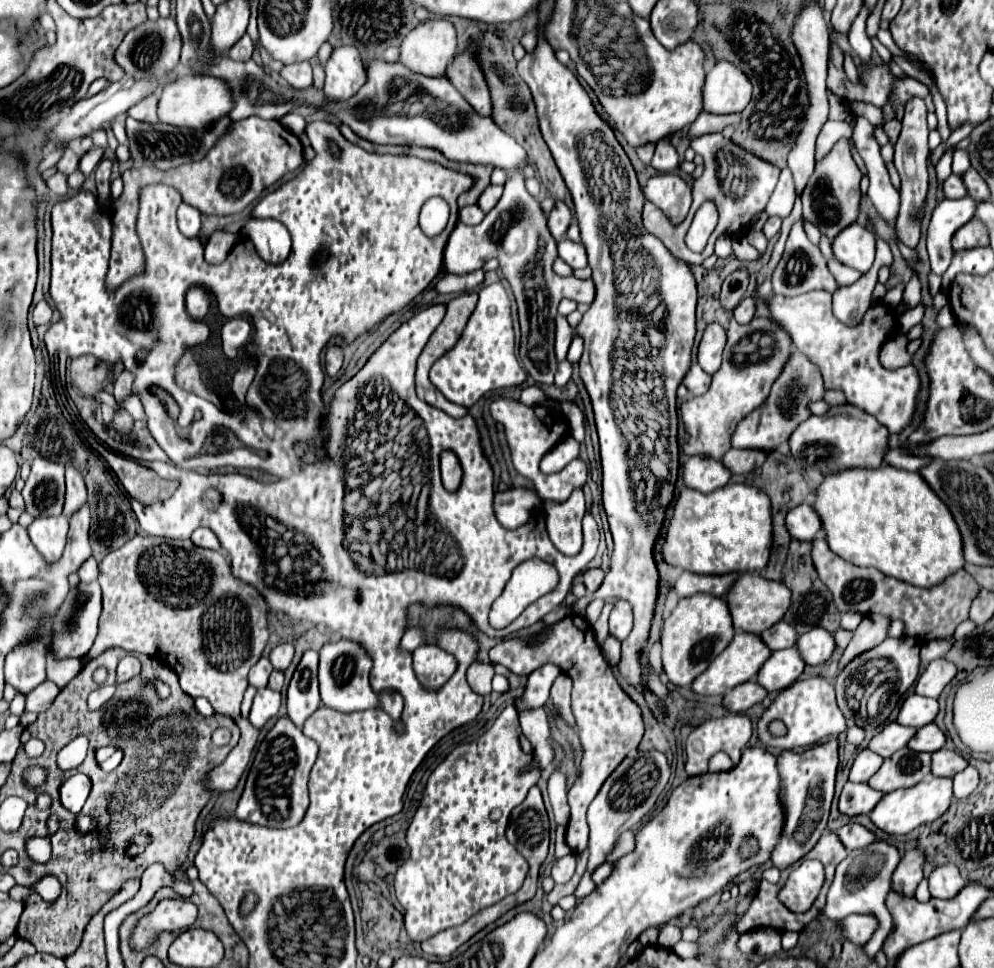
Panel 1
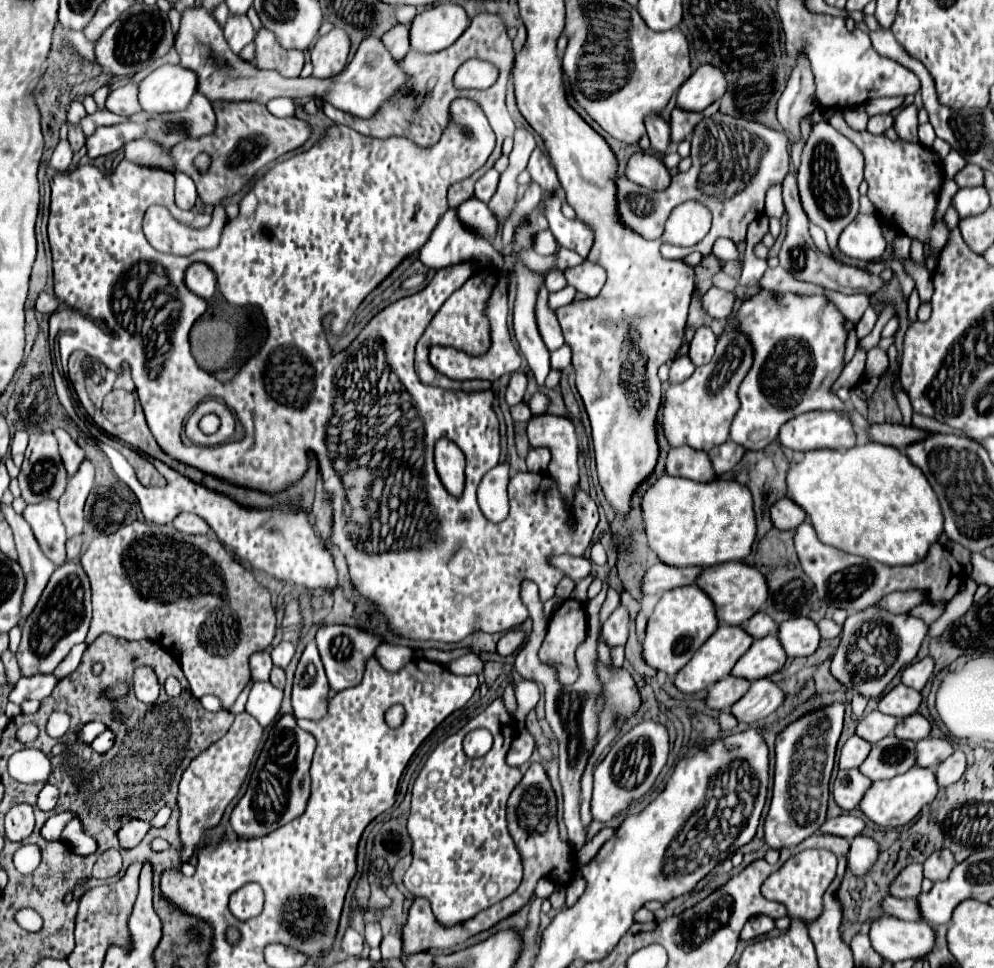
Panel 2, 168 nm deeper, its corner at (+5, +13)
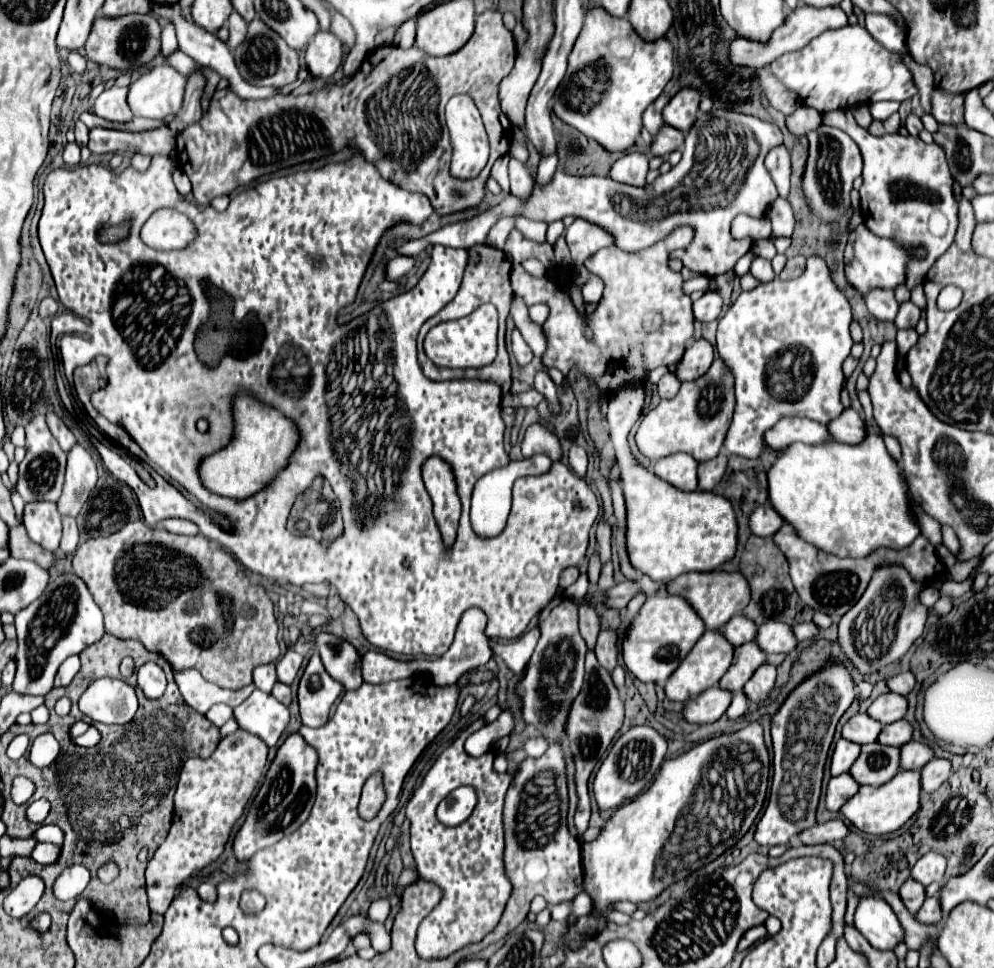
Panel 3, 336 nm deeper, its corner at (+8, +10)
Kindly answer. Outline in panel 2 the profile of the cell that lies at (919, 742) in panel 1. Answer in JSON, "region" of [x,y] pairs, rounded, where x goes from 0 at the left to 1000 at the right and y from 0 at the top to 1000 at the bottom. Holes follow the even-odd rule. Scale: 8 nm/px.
{"region":[[[916,738],[912,742],[908,742],[904,748],[902,748],[902,754],[898,756],[902,762],[910,762],[910,764],[919,764],[919,767],[925,767],[929,764],[931,760],[935,760],[937,756],[937,748],[933,742],[929,742],[927,738]]]}

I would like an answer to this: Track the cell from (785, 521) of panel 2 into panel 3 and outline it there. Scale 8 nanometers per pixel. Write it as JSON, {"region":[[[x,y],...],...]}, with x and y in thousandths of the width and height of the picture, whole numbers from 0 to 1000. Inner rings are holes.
{"region":[[[777,522],[763,524],[755,534],[755,546],[759,553],[765,553],[765,555],[779,553],[789,540],[791,538],[787,538],[787,534],[779,528]]]}

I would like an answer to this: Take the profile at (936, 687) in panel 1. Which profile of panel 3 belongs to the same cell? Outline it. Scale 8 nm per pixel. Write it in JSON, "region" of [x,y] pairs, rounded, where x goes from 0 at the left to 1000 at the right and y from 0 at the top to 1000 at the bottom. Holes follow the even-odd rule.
{"region":[[[909,693],[909,695],[903,695],[899,697],[895,704],[893,704],[893,710],[895,714],[903,716],[903,718],[913,718],[922,708],[922,699],[918,693]]]}

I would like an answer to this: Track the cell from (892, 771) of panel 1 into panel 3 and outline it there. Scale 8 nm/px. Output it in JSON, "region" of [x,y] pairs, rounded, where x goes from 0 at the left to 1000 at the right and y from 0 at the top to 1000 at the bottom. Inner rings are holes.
{"region":[[[881,765],[867,772],[867,778],[861,784],[859,792],[855,794],[855,801],[865,811],[883,813],[887,809],[893,809],[903,796],[905,796],[905,774]]]}

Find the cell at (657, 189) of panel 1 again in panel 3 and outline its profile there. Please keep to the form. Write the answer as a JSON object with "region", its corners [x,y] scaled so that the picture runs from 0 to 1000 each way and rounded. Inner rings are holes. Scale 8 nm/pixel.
{"region":[[[632,156],[616,170],[614,177],[614,183],[618,187],[638,193],[648,193],[650,181],[652,181],[652,162],[644,156]]]}

